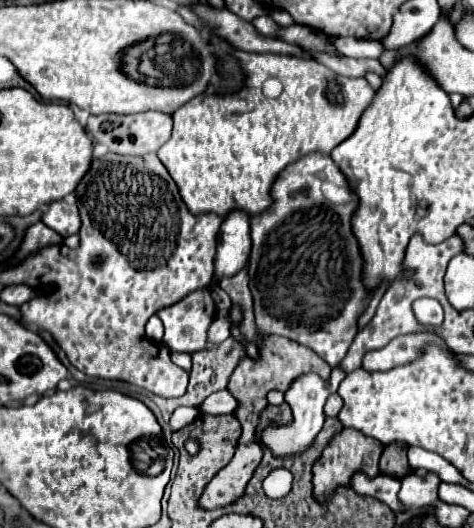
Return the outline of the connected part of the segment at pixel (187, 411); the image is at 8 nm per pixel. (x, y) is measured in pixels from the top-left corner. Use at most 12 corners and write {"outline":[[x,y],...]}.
{"outline":[[178,407],[170,425],[174,429],[190,425],[200,415],[198,407]]}

